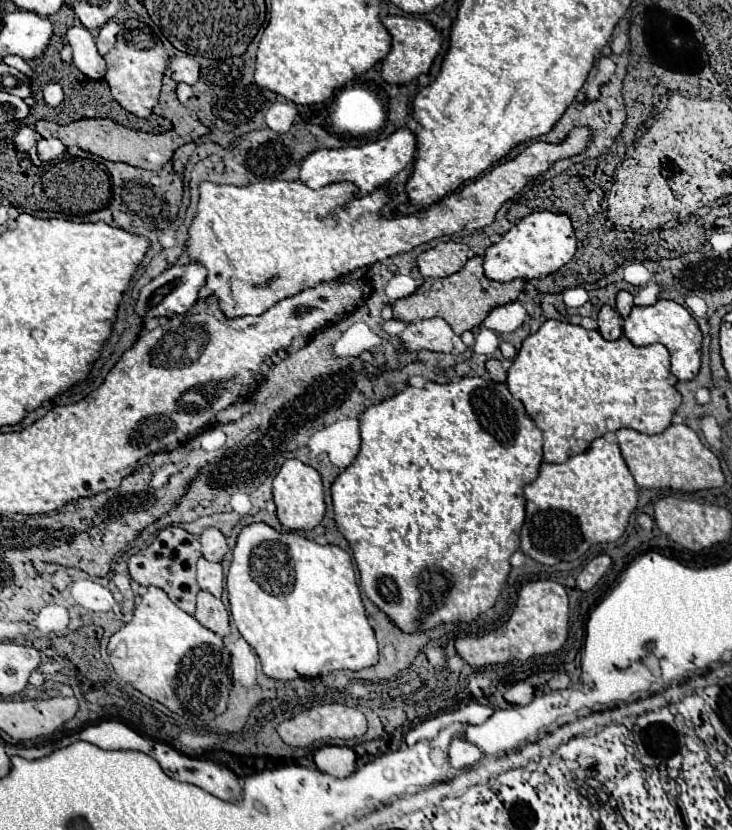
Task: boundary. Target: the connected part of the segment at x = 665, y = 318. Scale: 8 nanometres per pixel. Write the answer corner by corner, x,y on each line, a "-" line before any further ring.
658,300
652,306
634,306
630,316
624,320
624,336
636,346
664,344
672,356
670,372
678,380
692,380
700,370
702,360
702,332
692,314
674,300

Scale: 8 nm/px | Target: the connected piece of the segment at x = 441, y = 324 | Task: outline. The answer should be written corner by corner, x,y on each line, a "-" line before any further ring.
430,318
410,324
400,334
402,344
408,350
432,350
444,354
462,354
466,352
466,344
442,318

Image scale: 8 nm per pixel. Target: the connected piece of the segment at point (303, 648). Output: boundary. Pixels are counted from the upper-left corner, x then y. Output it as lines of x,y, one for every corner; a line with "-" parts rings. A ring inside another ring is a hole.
254,522
238,534
226,584
230,614
244,640
260,656
266,676
276,680
294,680
296,676
312,678
336,670
362,670
378,662
378,642
360,598
352,558
340,546
322,546
292,530
278,532
264,522

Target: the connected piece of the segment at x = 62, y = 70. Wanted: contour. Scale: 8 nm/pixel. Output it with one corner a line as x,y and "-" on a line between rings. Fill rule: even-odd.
52,36
48,48
44,50
44,54
40,58
32,58
32,60
26,60
28,66
34,70
34,94
36,94
36,104
30,108
30,110
50,110
50,120
56,120
58,124
68,124
68,122
74,122
74,120
80,120
80,118
110,118
114,120
116,124
122,124
122,126
128,126
132,130
140,130
140,132
152,132
152,134
162,134
162,132
168,132
172,128
172,124
162,118
162,116
156,116
156,114
150,114
148,118
136,118
134,114
128,114
112,96
110,96
110,90
108,90
108,84
104,80
92,80
92,78
84,78
84,74
80,74
76,70
76,66
72,64
66,64
62,62
60,58
60,50
62,50
62,40
60,36
-
50,82
56,82
62,86
64,90
64,100
60,106
56,108
50,108
46,102
44,102
44,96
42,96
42,90
46,84

